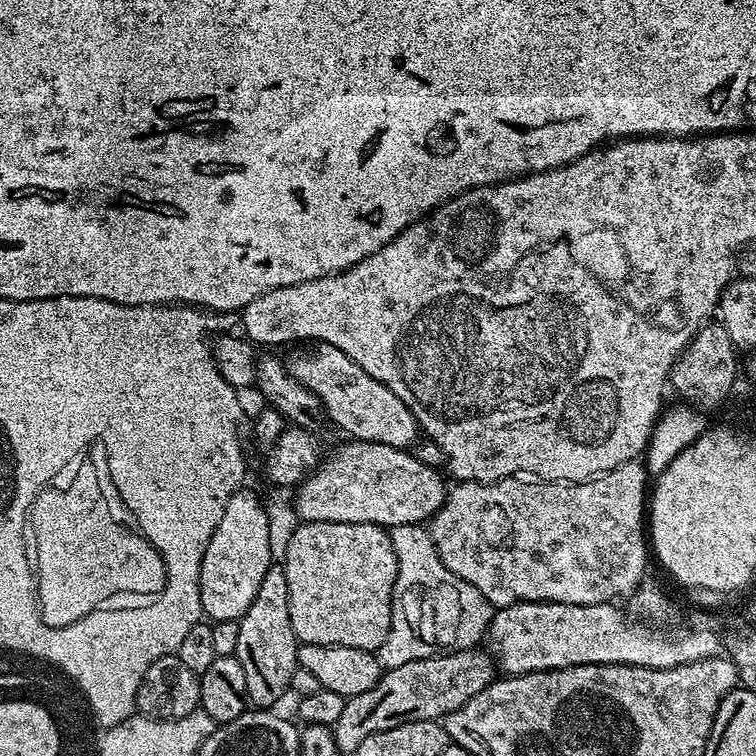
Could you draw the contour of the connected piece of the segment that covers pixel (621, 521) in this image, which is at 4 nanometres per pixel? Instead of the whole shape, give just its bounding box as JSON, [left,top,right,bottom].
[430,460,650,608]

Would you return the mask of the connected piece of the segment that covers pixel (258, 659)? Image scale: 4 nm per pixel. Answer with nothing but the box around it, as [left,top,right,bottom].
[236,562,298,710]

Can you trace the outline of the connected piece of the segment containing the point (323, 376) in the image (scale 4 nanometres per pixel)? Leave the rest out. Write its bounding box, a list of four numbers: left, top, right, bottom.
[286,342,418,450]

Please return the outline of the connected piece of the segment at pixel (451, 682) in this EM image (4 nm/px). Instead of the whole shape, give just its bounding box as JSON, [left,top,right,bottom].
[332,646,498,754]

